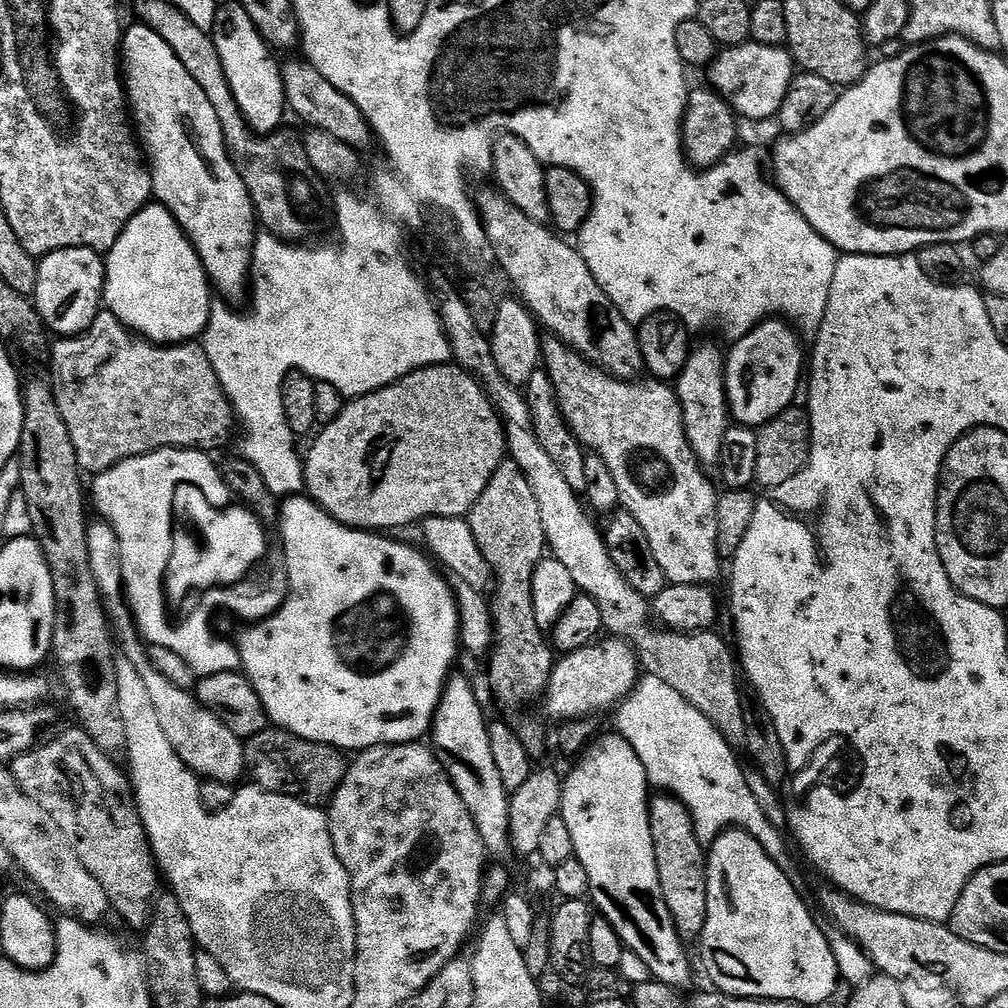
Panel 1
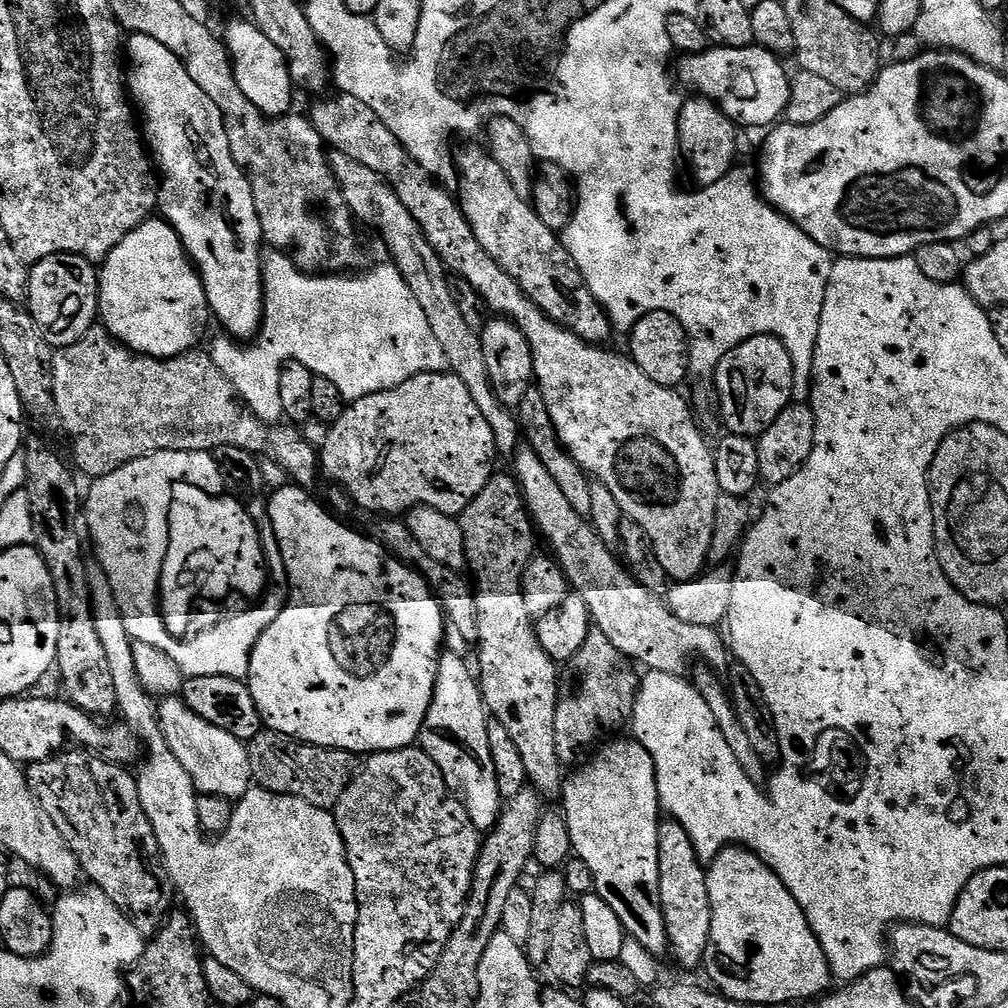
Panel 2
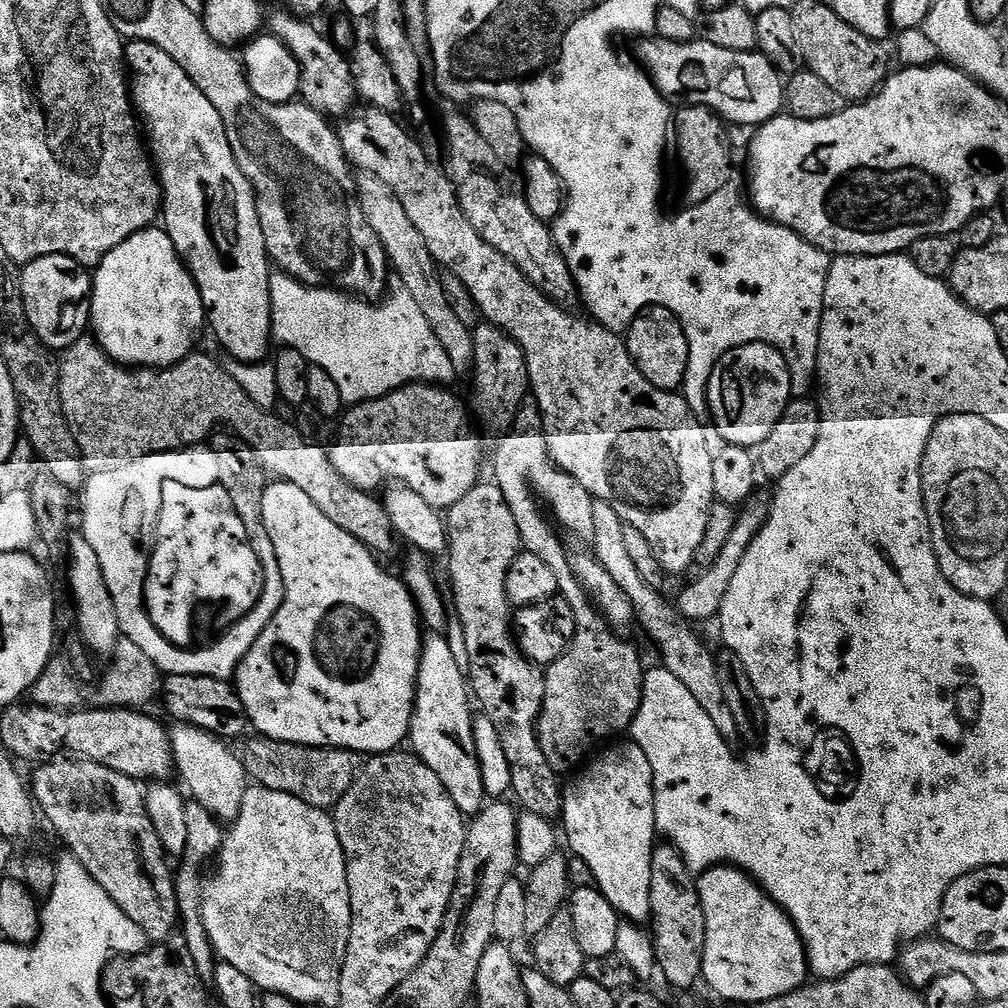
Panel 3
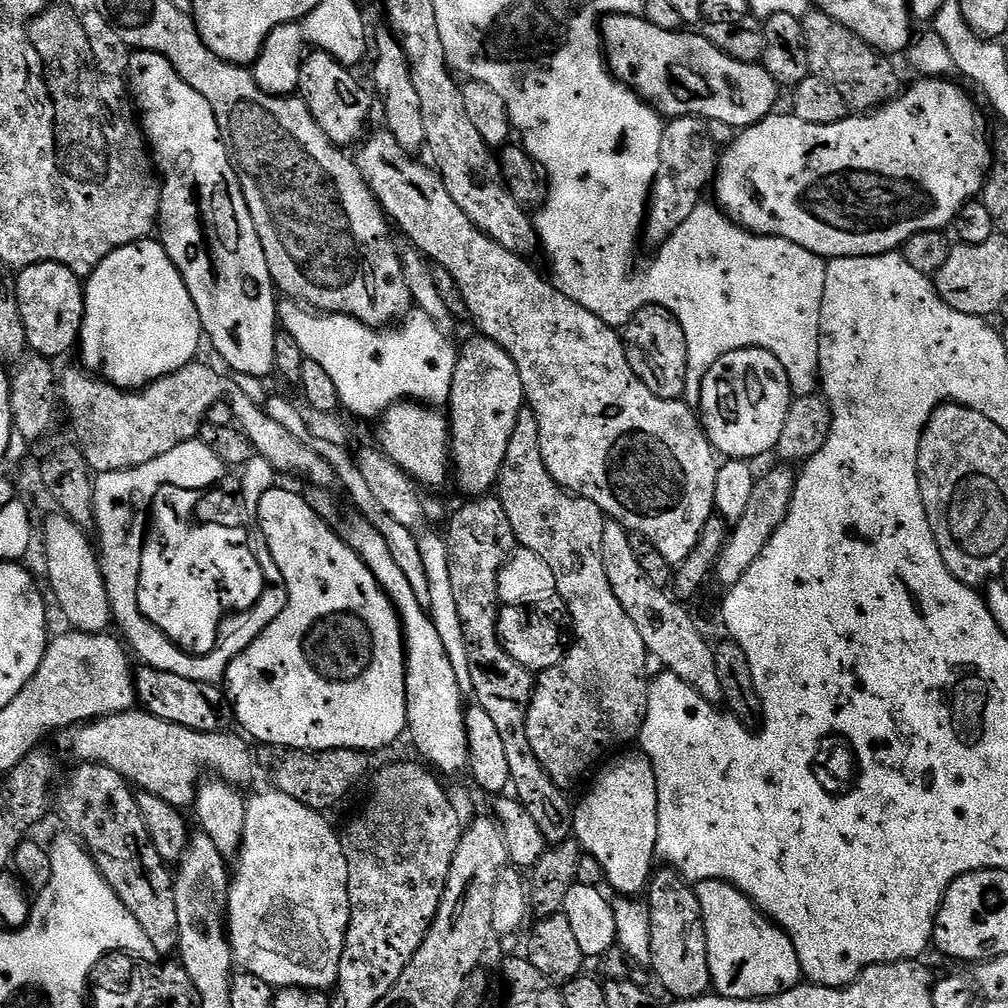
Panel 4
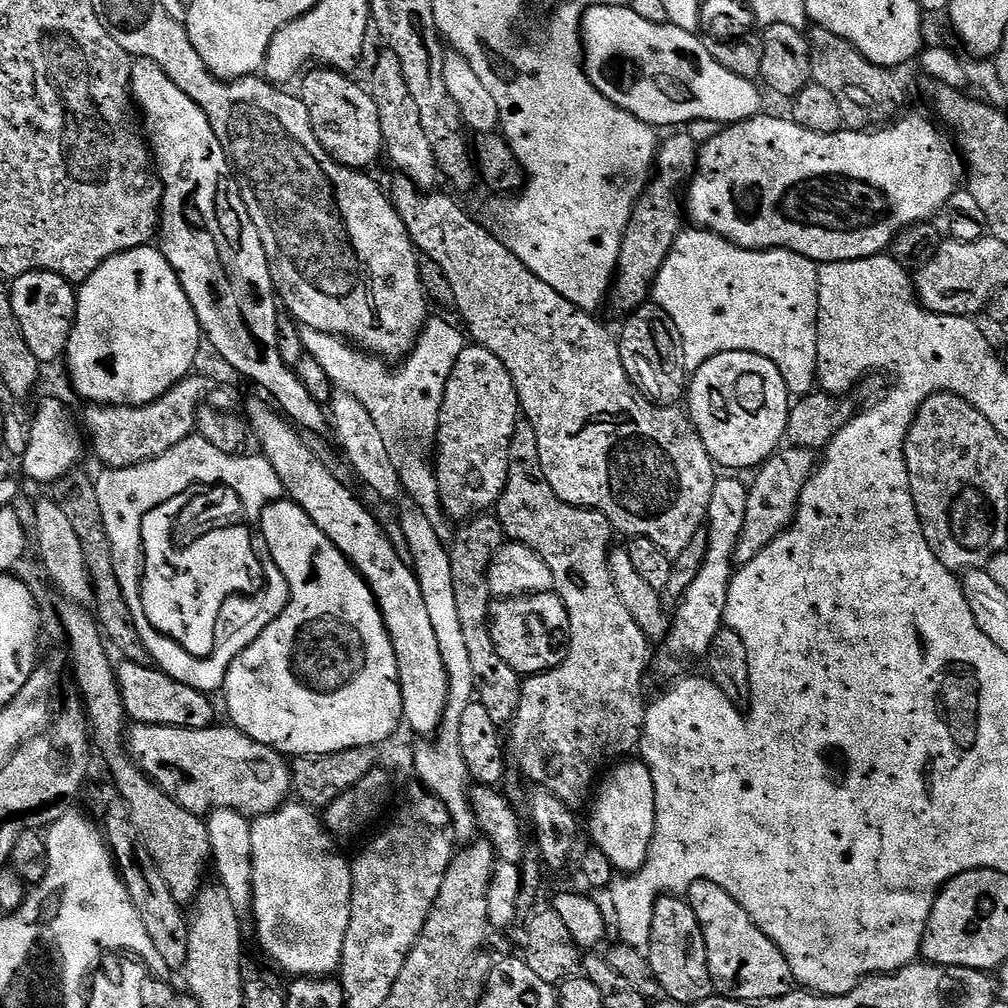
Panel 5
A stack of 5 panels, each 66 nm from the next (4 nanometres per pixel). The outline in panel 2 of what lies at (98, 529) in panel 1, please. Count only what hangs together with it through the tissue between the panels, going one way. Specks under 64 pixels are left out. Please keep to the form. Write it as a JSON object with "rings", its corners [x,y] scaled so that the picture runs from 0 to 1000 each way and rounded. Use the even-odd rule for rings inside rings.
{"rings":[[[178,689],[164,690],[158,695],[155,712],[159,716],[167,742],[173,752],[181,756],[181,764],[185,764],[195,787],[236,796],[251,781],[243,735],[212,720],[212,716],[204,716],[204,712],[196,712],[196,708],[192,708],[192,704],[188,704],[188,700],[185,700],[185,696]]]}

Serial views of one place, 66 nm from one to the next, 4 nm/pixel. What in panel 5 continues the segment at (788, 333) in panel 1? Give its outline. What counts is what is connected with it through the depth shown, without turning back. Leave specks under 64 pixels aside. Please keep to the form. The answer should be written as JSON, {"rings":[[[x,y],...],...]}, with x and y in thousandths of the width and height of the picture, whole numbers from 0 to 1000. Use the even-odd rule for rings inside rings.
{"rings":[[[717,349],[686,370],[681,386],[681,408],[692,427],[706,459],[718,464],[753,465],[775,443],[782,428],[782,384],[768,359],[747,349]]]}

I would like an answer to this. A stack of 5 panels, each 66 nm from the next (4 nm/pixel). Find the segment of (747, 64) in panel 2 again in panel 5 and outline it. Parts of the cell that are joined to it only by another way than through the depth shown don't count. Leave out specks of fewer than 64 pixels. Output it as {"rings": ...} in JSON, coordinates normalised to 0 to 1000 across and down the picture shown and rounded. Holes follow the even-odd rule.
{"rings":[[[589,6],[581,10],[577,25],[579,42],[579,66],[583,78],[609,105],[629,113],[631,117],[646,123],[652,129],[666,123],[683,125],[689,119],[707,119],[710,125],[734,123],[755,114],[755,84],[750,79],[741,79],[716,65],[704,54],[701,44],[694,37],[677,30],[669,23],[650,24],[629,14],[625,6]]]}

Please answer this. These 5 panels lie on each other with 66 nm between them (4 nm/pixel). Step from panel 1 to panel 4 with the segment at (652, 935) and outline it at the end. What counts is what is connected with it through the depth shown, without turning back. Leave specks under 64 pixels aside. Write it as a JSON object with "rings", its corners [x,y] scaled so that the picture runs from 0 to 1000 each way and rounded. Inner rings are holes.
{"rings":[[[630,745],[624,750],[607,752],[612,754],[604,753],[590,767],[592,770],[587,783],[576,792],[575,798],[573,794],[567,812],[567,823],[572,835],[582,848],[593,853],[602,880],[615,885],[611,887],[619,891],[634,890],[634,885],[636,888],[642,882],[649,868],[647,856],[653,853],[652,774],[645,752],[638,745]]]}

